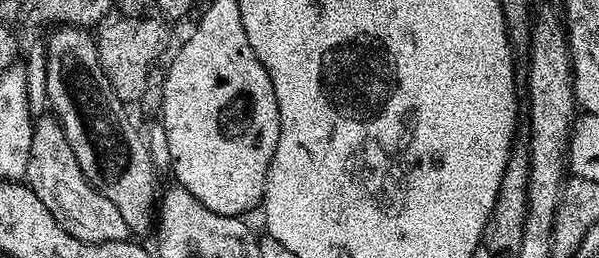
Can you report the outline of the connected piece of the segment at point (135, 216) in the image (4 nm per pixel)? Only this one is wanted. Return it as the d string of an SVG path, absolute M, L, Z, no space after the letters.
M61 26L53 37L49 36L46 50L47 56L47 92L48 107L55 113L57 120L67 134L67 142L71 142L71 150L79 162L79 170L88 178L89 183L102 192L119 210L123 222L127 222L130 233L137 238L154 231L155 213L159 208L159 187L157 176L153 173L153 156L145 145L143 137L137 133L133 120L129 117L126 101L120 100L107 82L107 74L103 74L103 66L99 62L97 42L84 28Z

